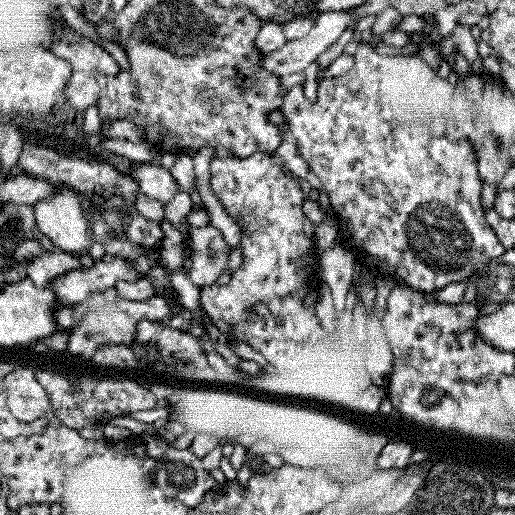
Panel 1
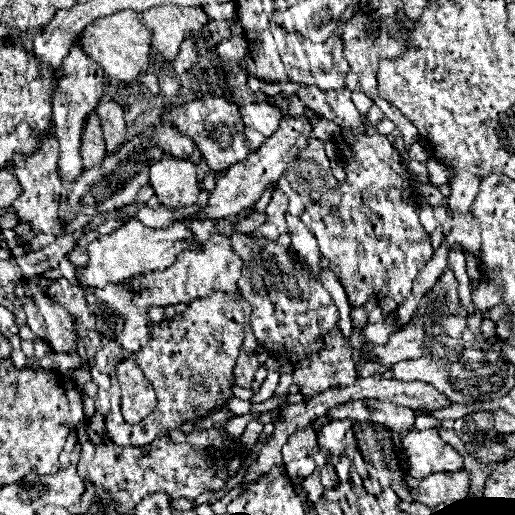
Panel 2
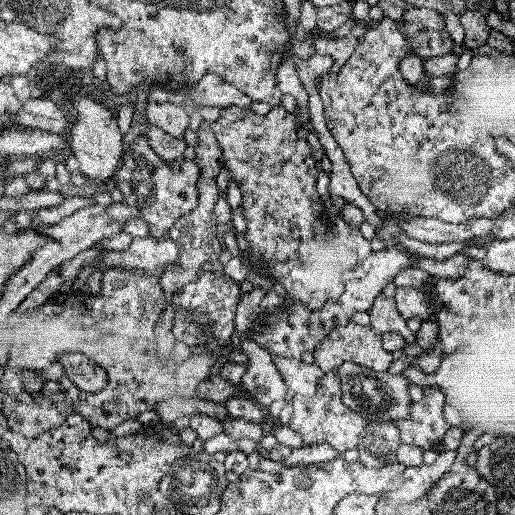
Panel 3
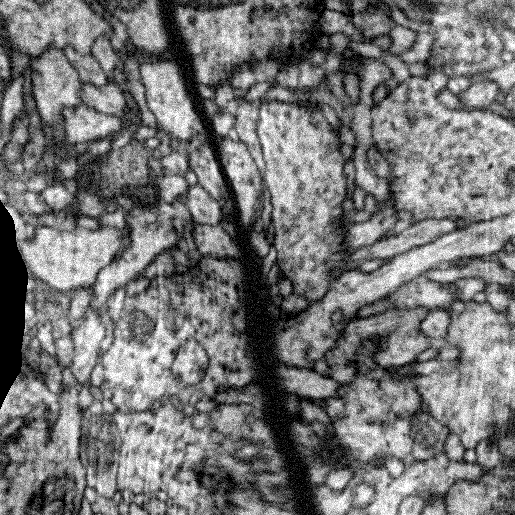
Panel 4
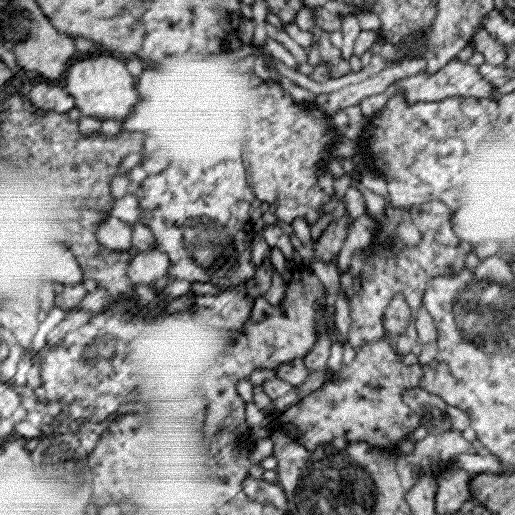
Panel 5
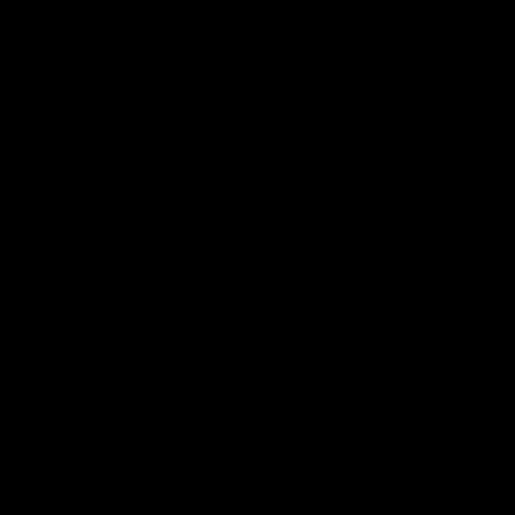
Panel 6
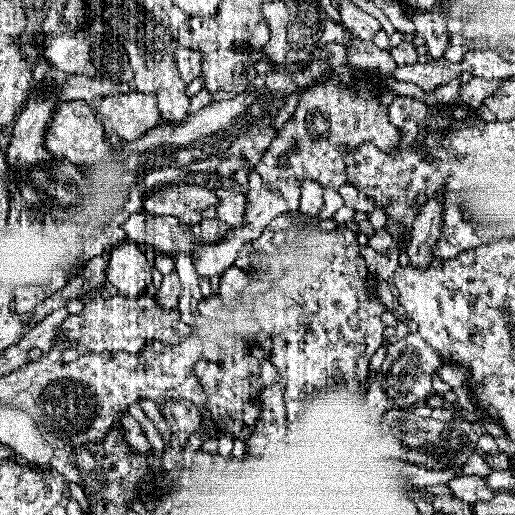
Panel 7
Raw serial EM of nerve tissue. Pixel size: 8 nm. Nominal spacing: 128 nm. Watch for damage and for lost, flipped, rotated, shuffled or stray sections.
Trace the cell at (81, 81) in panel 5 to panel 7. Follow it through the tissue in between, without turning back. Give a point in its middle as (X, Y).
(129, 272)

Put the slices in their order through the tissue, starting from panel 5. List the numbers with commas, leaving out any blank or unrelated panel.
5, 4, 3, 1, 2, 7

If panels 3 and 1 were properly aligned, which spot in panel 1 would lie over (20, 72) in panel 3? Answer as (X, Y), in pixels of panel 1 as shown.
(6, 105)

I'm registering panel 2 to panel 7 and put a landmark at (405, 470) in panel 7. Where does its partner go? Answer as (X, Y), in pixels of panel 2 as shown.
(442, 395)

